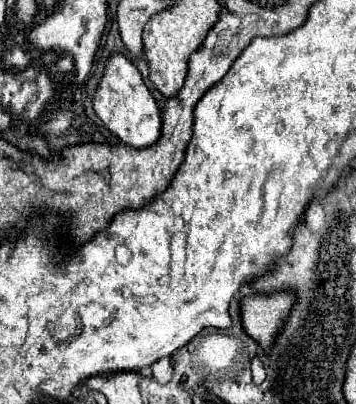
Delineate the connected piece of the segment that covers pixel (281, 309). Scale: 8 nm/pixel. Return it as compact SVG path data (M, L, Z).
M290 293L254 295L242 301L242 325L244 331L256 339L264 349L270 349L276 333L282 329L286 315L290 313L294 297Z

